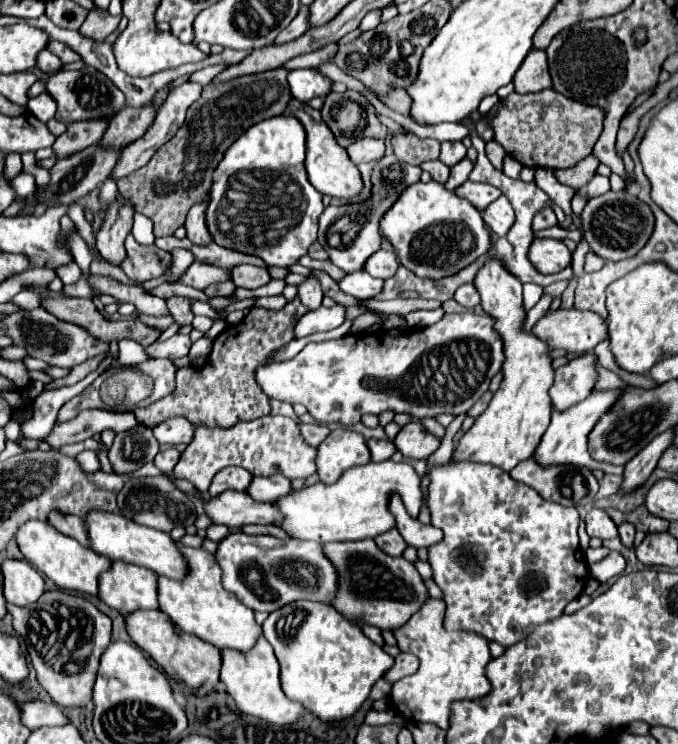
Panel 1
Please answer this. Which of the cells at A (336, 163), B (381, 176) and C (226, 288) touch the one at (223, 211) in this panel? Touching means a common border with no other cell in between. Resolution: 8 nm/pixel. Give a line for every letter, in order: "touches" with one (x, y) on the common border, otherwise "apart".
A: touches (305, 152)
B: touches (318, 224)
C: apart

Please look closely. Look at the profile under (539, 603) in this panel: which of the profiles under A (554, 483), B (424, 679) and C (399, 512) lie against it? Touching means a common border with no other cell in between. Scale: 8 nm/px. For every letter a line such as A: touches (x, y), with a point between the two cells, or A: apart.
A: touches (540, 494)
B: touches (460, 629)
C: touches (441, 532)

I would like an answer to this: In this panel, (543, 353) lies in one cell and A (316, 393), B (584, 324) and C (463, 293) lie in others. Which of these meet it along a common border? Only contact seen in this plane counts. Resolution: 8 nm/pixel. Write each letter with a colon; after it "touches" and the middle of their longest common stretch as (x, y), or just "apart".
A: touches (500, 338)
B: touches (541, 340)
C: touches (477, 292)

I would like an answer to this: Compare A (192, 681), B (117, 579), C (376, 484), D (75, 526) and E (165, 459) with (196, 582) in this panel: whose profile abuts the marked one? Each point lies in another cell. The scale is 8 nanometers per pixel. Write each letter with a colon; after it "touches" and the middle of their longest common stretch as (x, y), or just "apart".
A: touches (188, 632)
B: touches (156, 593)
C: apart
D: apart
E: apart

